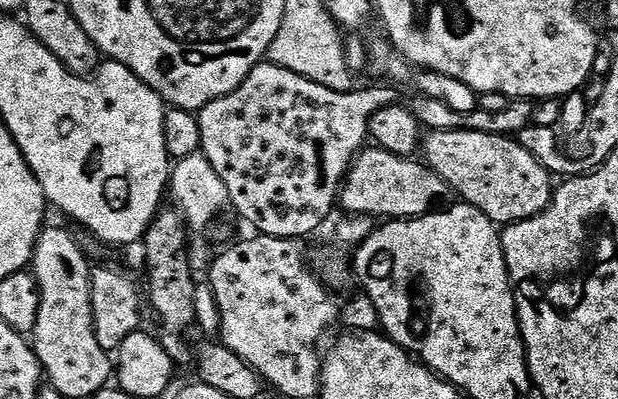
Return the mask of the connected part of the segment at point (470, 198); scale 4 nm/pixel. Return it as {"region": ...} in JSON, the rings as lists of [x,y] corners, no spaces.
{"region":[[[432,130],[422,139],[421,154],[422,150],[427,166],[445,184],[451,186],[456,195],[460,194],[463,197],[460,199],[466,205],[485,212],[485,216],[489,216],[493,223],[510,224],[529,220],[541,213],[552,200],[551,171],[544,168],[532,154],[525,152],[525,148],[521,148],[521,144],[514,137],[472,130]]]}

